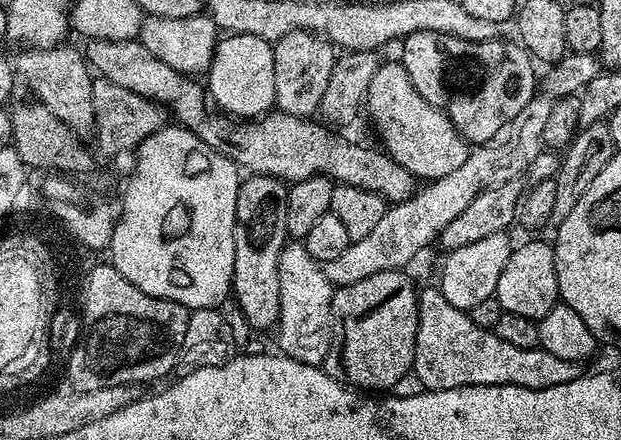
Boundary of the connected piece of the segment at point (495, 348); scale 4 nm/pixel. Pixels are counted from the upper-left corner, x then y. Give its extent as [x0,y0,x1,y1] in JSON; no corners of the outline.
[412,288,581,390]

